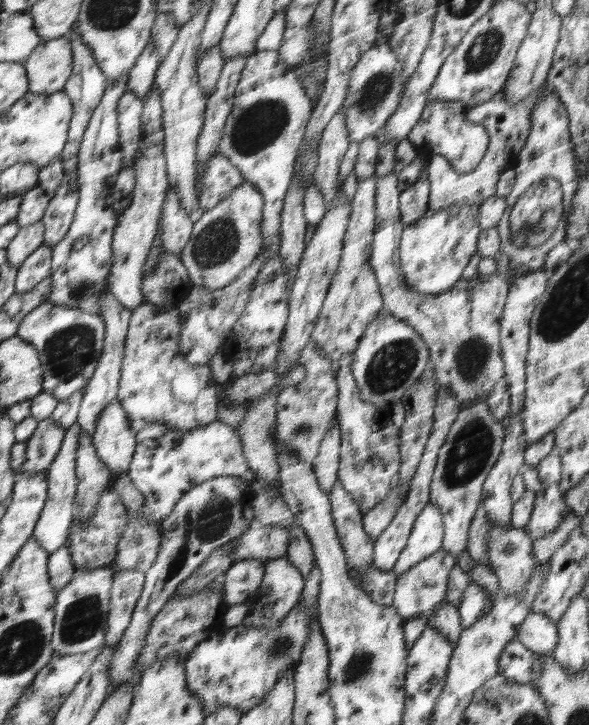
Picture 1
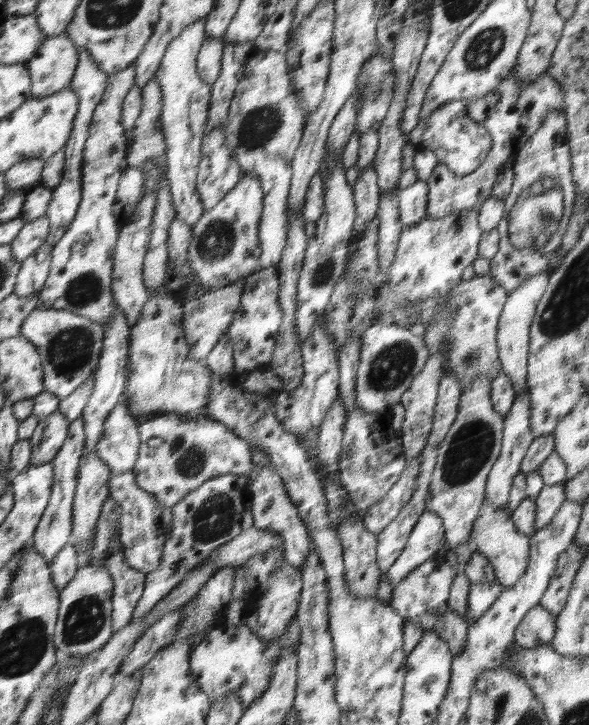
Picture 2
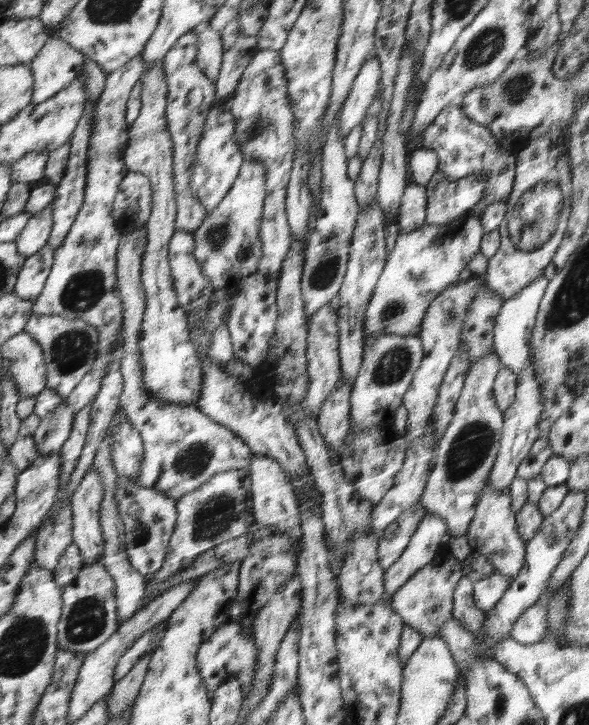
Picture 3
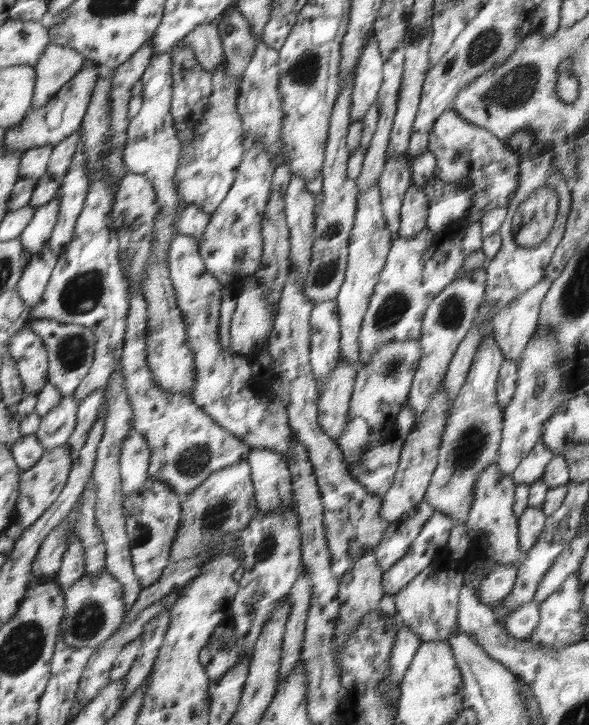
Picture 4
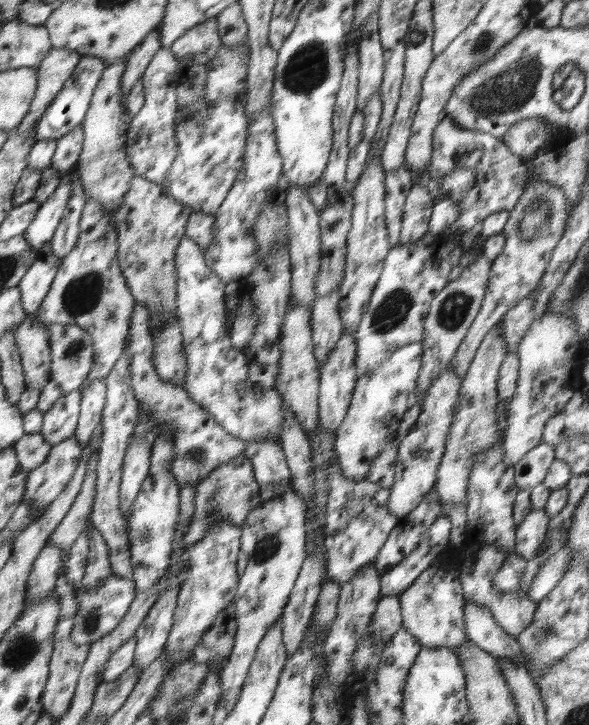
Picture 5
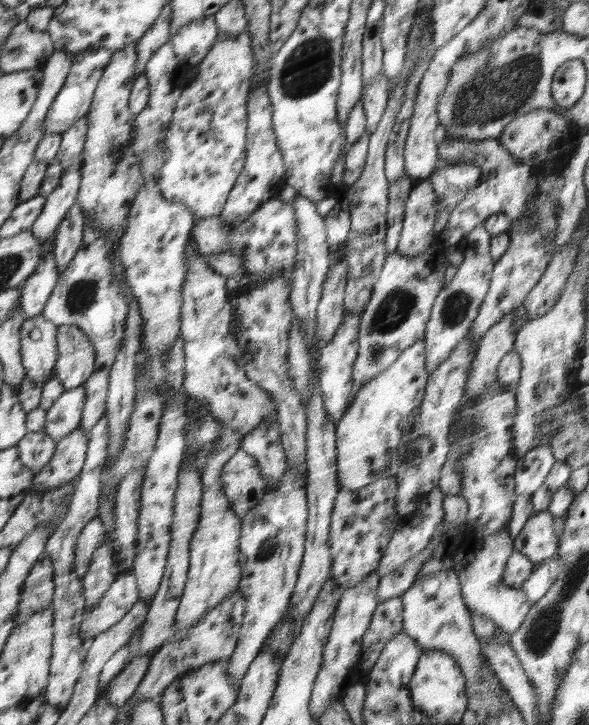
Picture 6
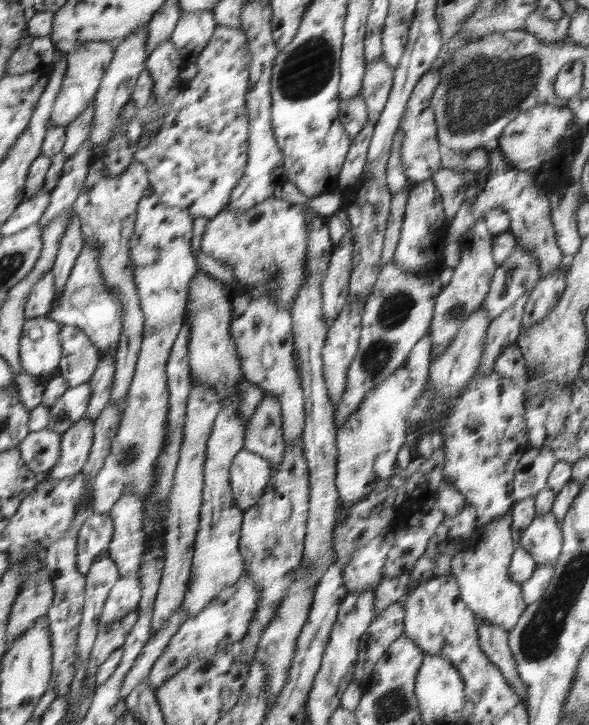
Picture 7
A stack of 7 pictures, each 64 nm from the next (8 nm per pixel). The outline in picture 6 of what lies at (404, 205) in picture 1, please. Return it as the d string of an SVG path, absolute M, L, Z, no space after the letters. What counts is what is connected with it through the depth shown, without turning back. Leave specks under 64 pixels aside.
M426 179L415 183L405 205L402 234L396 251L413 259L438 239L434 237L434 222L441 204L433 184Z

